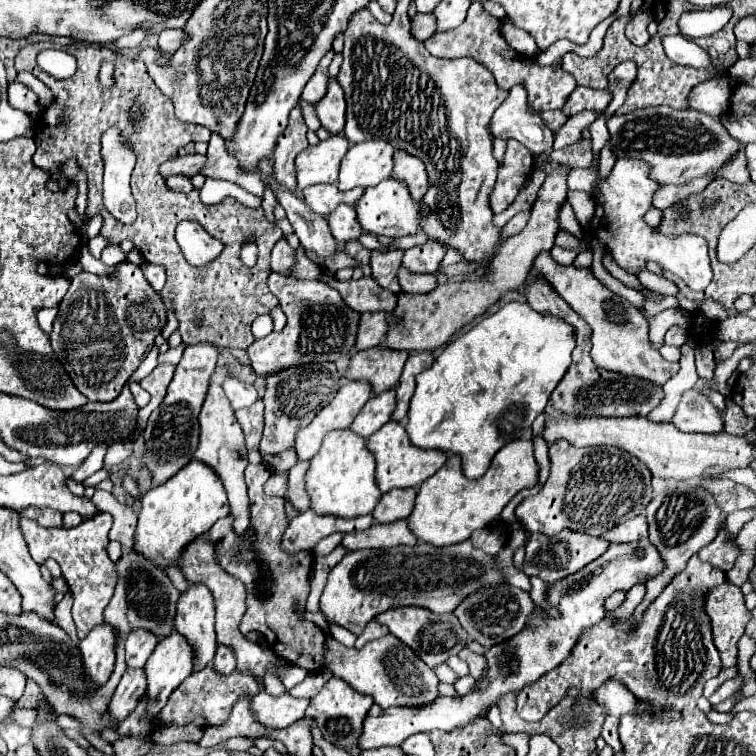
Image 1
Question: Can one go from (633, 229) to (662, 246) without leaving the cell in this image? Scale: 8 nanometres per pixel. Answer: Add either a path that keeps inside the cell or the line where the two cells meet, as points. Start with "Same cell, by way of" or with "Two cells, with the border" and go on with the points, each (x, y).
Same cell, by way of (651, 253)

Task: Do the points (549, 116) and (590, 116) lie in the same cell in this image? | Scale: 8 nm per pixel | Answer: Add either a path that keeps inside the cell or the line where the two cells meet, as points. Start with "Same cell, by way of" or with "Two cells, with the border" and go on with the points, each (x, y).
Two cells, with the border (555, 133), (556, 131), (558, 131), (558, 129), (560, 129), (560, 127), (562, 127), (562, 125), (565, 125), (568, 122), (569, 116)

